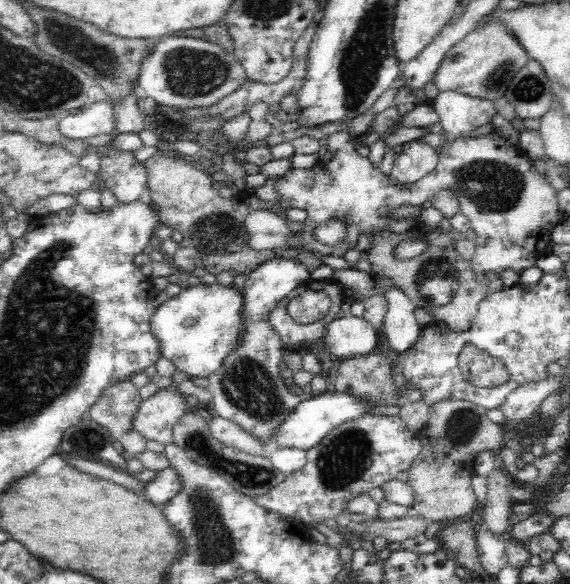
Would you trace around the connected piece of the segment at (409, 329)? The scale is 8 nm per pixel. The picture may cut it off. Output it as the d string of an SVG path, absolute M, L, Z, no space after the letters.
M336 270L332 272L332 276L336 280L340 280L348 290L352 290L354 294L360 296L372 296L374 290L384 290L384 296L390 302L390 310L386 314L384 326L382 326L382 338L384 342L390 342L396 350L406 352L410 350L420 334L422 334L422 326L416 322L414 312L418 306L414 302L406 302L402 298L402 290L396 288L396 284L380 288L380 276L378 274L368 274L362 270Z

